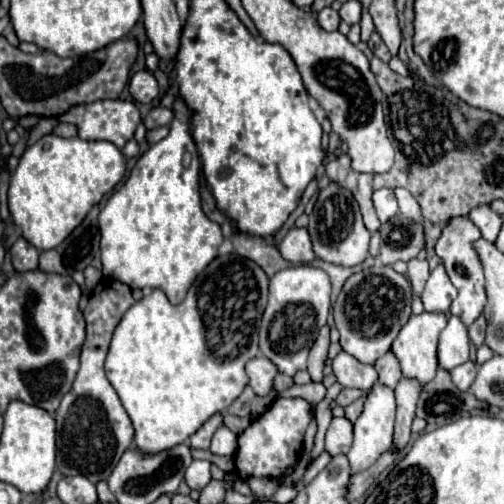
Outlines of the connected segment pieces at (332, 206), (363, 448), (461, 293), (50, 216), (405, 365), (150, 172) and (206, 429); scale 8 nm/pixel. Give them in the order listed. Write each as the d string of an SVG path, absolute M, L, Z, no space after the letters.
M330 182L326 188L320 190L314 210L310 214L308 232L310 232L316 256L330 262L330 264L360 266L368 256L370 232L364 228L360 208L358 208L352 192L338 186L336 182Z
M374 384L372 390L366 394L364 400L364 410L354 422L354 442L350 452L346 454L352 466L352 474L358 474L366 468L370 468L382 452L386 452L392 444L392 434L394 434L394 414L396 414L396 402L394 402L394 390L384 386L384 384Z
M452 218L448 222L448 226L442 230L442 236L436 244L436 254L444 260L446 272L452 280L452 284L458 288L458 296L450 306L450 314L458 316L466 326L470 326L484 310L486 304L486 292L484 292L484 272L482 272L482 264L480 258L476 254L476 250L472 248L472 242L480 238L480 230L476 228L476 224L472 224L472 220L468 218Z
M48 134L26 148L12 172L8 206L14 224L38 250L56 248L86 218L90 208L124 178L124 172L124 156L112 142Z
M444 312L412 314L410 320L408 320L408 324L404 324L404 328L398 332L398 336L396 336L394 344L392 344L392 352L400 360L402 374L406 378L416 378L422 384L428 384L428 380L432 380L432 376L438 370L438 362L436 362L438 338L440 338L440 332L444 330L446 322L448 322L448 316Z
M174 118L170 132L152 144L134 164L128 180L100 210L102 224L102 272L128 284L130 288L160 288L172 304L180 304L196 276L216 258L222 244L222 230L212 222L200 204L200 156L190 134L190 124Z
M214 414L210 420L206 420L198 432L194 432L188 440L190 448L202 448L206 450L210 446L210 440L212 440L212 434L216 432L216 428L222 424L222 416L220 414Z

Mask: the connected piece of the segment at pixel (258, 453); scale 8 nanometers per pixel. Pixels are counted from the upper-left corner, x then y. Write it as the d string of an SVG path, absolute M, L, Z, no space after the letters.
M280 398L260 418L256 418L240 436L236 452L236 470L240 478L268 476L280 478L288 466L294 466L302 454L304 432L310 424L310 404L304 398Z

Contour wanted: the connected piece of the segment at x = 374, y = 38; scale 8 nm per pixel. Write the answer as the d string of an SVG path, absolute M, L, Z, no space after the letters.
M372 32L372 36L370 36L370 40L368 40L368 46L370 46L370 50L380 58L380 60L384 60L384 62L390 62L390 52L388 52L388 48L386 48L386 44L384 44L384 40L380 38L380 34L378 32Z

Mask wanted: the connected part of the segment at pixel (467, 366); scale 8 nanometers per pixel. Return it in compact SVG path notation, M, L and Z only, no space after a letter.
M464 362L464 364L456 366L450 372L450 376L452 376L452 382L456 384L456 388L460 388L462 392L466 392L472 386L474 378L476 378L476 364L474 362Z

